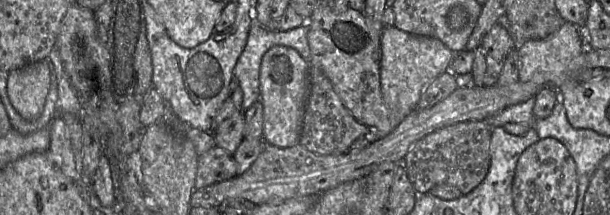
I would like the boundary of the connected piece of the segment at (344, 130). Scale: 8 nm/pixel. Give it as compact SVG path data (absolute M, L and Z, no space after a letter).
M308 62L309 67L309 93L306 101L304 116L302 120L299 144L307 150L319 155L337 155L350 150L352 143L363 135L370 136L369 128L357 121L350 111L344 106L342 100L335 92L332 83L325 73L312 62Z

